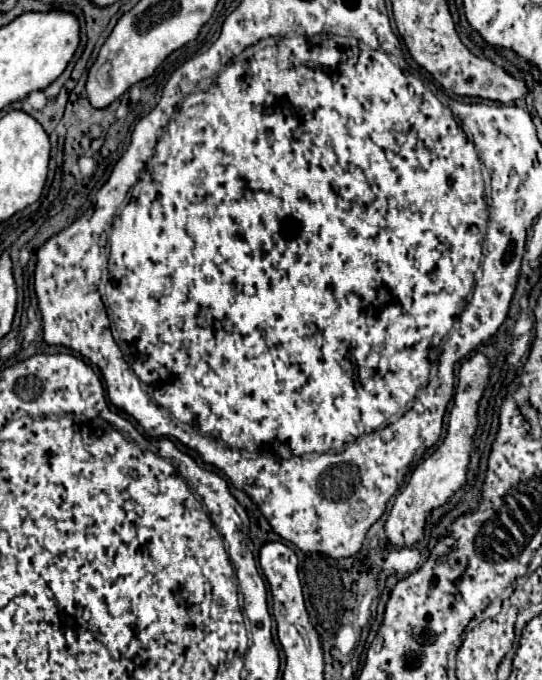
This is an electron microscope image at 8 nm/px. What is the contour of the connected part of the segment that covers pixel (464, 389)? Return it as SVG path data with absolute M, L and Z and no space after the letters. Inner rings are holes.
M475 352L461 364L457 392L455 392L455 406L449 414L447 438L433 452L433 456L429 456L423 464L419 464L413 470L409 484L397 496L397 500L391 508L391 514L387 518L387 524L385 524L385 534L387 534L389 544L415 546L421 540L427 514L433 508L445 504L451 498L451 494L463 486L465 474L467 474L467 464L469 464L469 452L471 452L471 436L475 434L475 428L477 428L477 404L479 404L479 400L483 396L483 388L489 380L489 368L491 368L489 360L481 352Z

